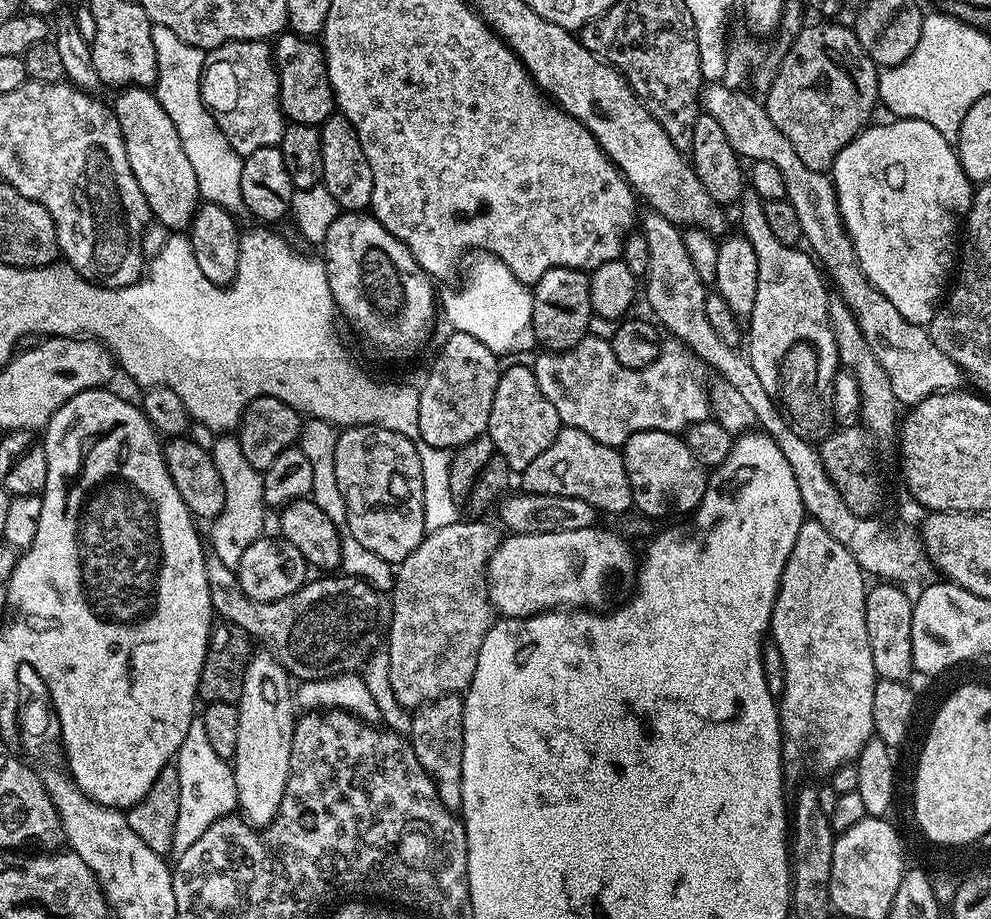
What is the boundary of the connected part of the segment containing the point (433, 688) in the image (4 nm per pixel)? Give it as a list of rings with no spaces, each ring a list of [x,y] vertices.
[[[461,518],[450,526],[442,526],[442,530],[427,533],[418,550],[414,550],[414,554],[410,554],[410,558],[406,558],[395,569],[390,593],[392,621],[386,633],[386,653],[390,684],[394,696],[404,709],[415,710],[440,696],[463,693],[474,678],[478,650],[482,650],[482,638],[486,638],[494,622],[494,609],[488,600],[486,579],[488,559],[502,539],[501,533],[496,533],[484,522],[480,518]]]

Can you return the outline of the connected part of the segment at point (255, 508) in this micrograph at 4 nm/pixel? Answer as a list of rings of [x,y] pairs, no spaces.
[[[232,434],[219,435],[212,448],[212,461],[222,476],[224,488],[223,508],[211,521],[210,538],[208,544],[210,550],[217,554],[226,565],[236,567],[240,563],[242,554],[246,548],[260,539],[263,533],[264,512],[264,480],[261,471],[250,466],[242,454],[239,439]]]

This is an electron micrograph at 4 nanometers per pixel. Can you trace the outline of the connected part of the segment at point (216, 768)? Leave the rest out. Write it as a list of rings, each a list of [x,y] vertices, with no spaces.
[[[193,719],[174,763],[180,785],[180,806],[173,834],[173,849],[181,852],[192,846],[216,820],[237,809],[237,786],[231,763],[214,754],[206,738],[203,719]]]

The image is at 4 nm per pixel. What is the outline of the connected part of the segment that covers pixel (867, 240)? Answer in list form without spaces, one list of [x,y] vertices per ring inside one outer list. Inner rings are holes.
[[[899,118],[889,121],[889,124],[873,123],[859,132],[836,155],[830,179],[836,188],[842,222],[856,251],[862,274],[890,298],[902,318],[927,326],[939,312],[958,264],[962,220],[956,217],[956,212],[966,214],[970,210],[974,184],[963,172],[949,137],[938,134],[930,122]]]

